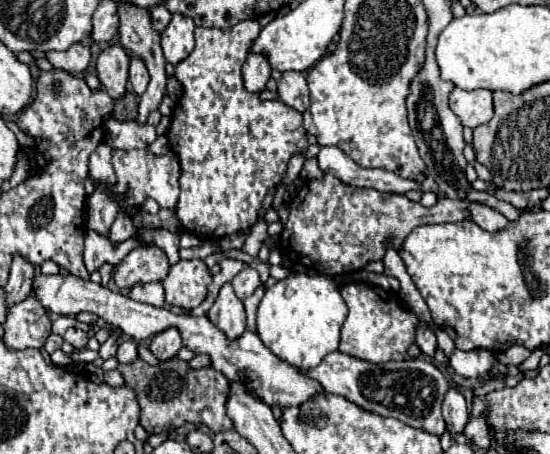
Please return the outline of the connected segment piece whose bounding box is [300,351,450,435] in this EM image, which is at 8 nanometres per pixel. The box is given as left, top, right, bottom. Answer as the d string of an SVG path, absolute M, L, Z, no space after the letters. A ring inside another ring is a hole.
M334 351L326 355L318 367L300 369L300 373L318 381L328 393L342 395L372 413L402 419L412 427L420 427L436 435L442 435L442 431L446 429L440 407L444 393L450 389L450 385L446 377L440 373L440 369L432 361L426 361L424 357L374 365L368 361L360 361L358 357Z

